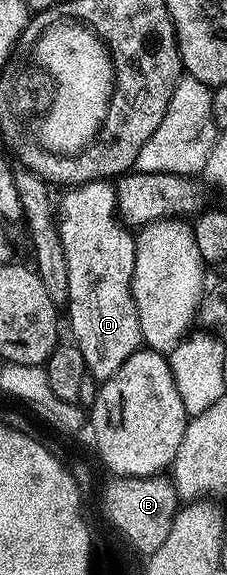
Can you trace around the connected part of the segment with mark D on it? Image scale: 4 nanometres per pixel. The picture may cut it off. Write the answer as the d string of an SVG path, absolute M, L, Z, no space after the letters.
M112 182L83 183L66 191L69 192L62 197L61 207L59 203L59 228L67 257L71 339L83 353L86 372L104 381L143 343L131 289L135 239L117 217Z

